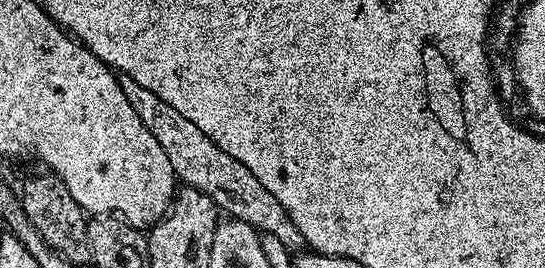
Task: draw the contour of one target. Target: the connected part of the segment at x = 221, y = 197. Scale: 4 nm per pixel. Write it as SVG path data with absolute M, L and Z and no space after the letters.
M119 76L121 90L125 90L125 98L129 98L129 106L133 106L133 111L137 113L137 118L141 118L141 123L145 125L145 130L157 138L157 143L161 145L161 150L165 150L165 155L169 157L169 166L173 166L176 177L186 187L201 190L201 194L209 194L213 202L219 208L220 213L226 214L230 219L240 220L249 226L253 226L256 232L273 234L277 238L277 245L281 248L299 250L304 247L303 235L297 226L293 226L293 218L285 214L285 206L261 186L247 167L241 166L217 142L209 142L205 134L189 118L184 118L169 102L161 102L153 90L145 90L145 86L137 86L133 78Z

